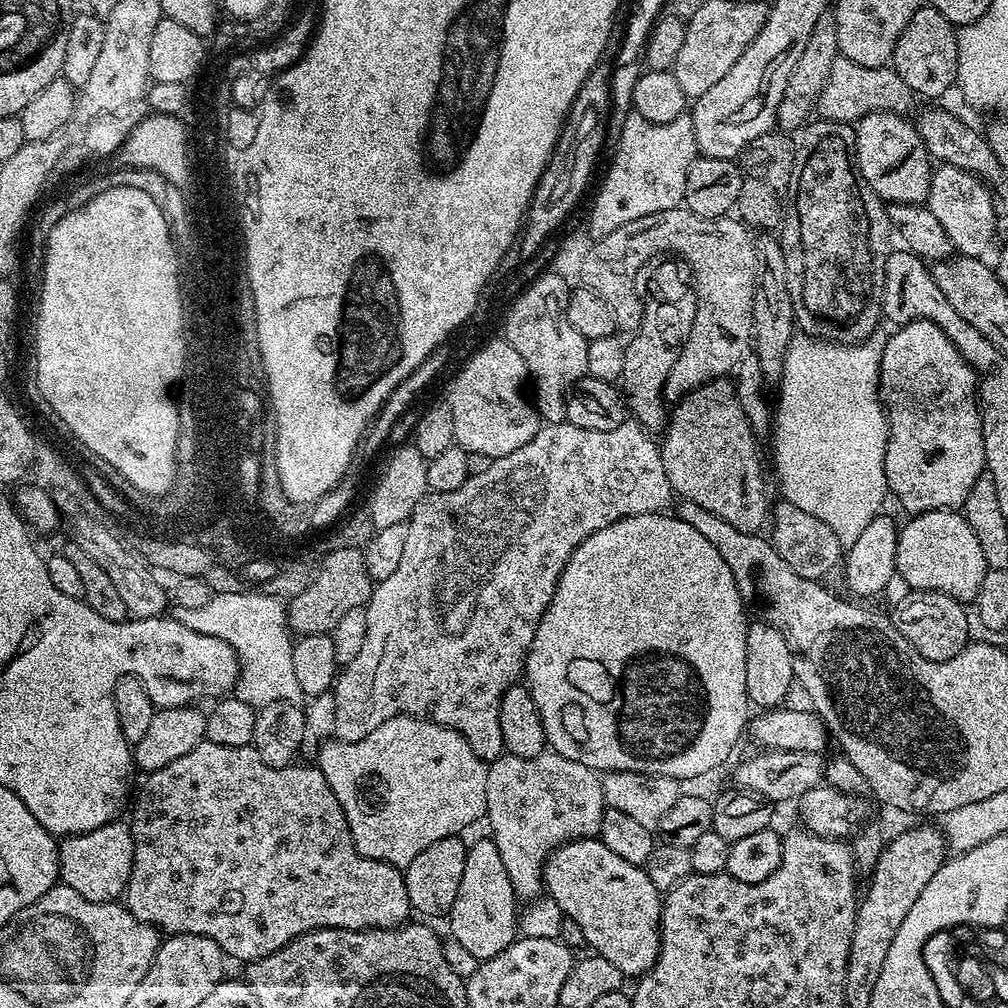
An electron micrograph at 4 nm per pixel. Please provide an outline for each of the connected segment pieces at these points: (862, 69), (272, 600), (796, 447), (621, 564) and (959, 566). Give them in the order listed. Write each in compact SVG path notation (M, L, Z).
M839 55L834 66L830 66L824 88L817 96L814 108L826 120L858 122L872 112L907 113L906 110L911 106L912 100L914 101L914 93L910 86L906 86L906 82L902 82L895 68L858 66L858 62L850 62L850 58Z
M249 590L238 594L213 595L206 606L185 608L179 613L179 623L190 626L190 630L213 636L226 642L236 651L240 659L240 678L236 682L234 695L251 708L261 709L270 702L292 700L292 646L288 614L283 599L268 596L264 590Z
M880 334L873 335L871 338L854 344L842 344L830 340L822 340L814 336L797 335L782 366L782 374L778 391L780 397L774 400L774 436L776 432L776 476L780 479L780 488L783 499L790 501L798 510L806 510L806 514L814 514L814 518L822 518L834 534L838 534L841 545L847 546L854 543L858 534L870 526L870 522L881 515L884 504L884 496L889 495L888 479L884 469L884 459L886 458L886 446L888 445L888 417L884 411L884 405L878 395L880 387L880 359L884 353L885 337Z
M664 512L634 514L590 534L590 538L579 544L566 562L554 598L542 614L534 642L528 647L528 654L524 658L522 676L528 692L534 698L534 706L538 706L548 748L562 754L562 758L582 762L582 766L591 768L597 774L637 772L681 782L704 776L719 764L726 763L740 735L745 735L750 719L750 701L746 690L746 634L750 617L744 611L745 602L734 582L734 574L730 574L730 566L722 562L722 554L718 554L718 550L714 550L714 546L710 546L710 542L706 542L706 538L702 538L694 526L682 522L679 516Z
M956 510L943 512L915 513L899 529L898 550L896 551L896 571L910 587L920 592L941 592L961 602L975 601L978 590L982 586L982 578L988 571L986 558L982 558L982 546L978 546L978 538L974 538L974 530L970 530L970 522Z

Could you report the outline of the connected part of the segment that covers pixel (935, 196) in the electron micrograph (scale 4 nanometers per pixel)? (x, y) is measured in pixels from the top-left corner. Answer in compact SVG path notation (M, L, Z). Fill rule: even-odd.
M940 164L932 173L926 206L942 222L942 230L950 234L953 249L961 256L983 257L984 251L997 239L992 194L988 186L971 172L963 172L949 164Z

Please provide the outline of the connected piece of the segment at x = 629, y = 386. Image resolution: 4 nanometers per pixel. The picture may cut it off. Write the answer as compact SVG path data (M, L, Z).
M661 259L652 270L652 277L648 280L648 294L646 292L643 301L644 313L640 328L631 337L633 340L629 339L624 345L626 363L622 365L619 383L622 385L627 411L636 415L633 416L635 423L649 433L656 434L667 425L670 415L664 400L664 383L668 380L674 362L680 357L680 347L692 329L696 313L696 290L692 286L692 271L682 259Z

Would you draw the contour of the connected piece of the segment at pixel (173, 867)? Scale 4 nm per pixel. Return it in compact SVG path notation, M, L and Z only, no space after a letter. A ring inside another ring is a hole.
M204 740L190 754L182 754L170 766L162 770L149 772L143 777L144 785L136 796L136 805L132 808L132 841L134 842L134 862L126 889L126 907L132 911L134 918L152 924L161 933L169 936L178 934L202 934L214 938L225 957L243 962L261 960L286 946L294 938L319 928L341 928L342 930L362 930L367 928L398 928L409 923L413 915L412 903L406 894L406 882L403 871L381 860L366 858L352 844L352 835L346 822L346 814L334 798L334 790L326 782L319 766L312 768L275 768L266 766L255 746L239 748L238 746L218 746Z

